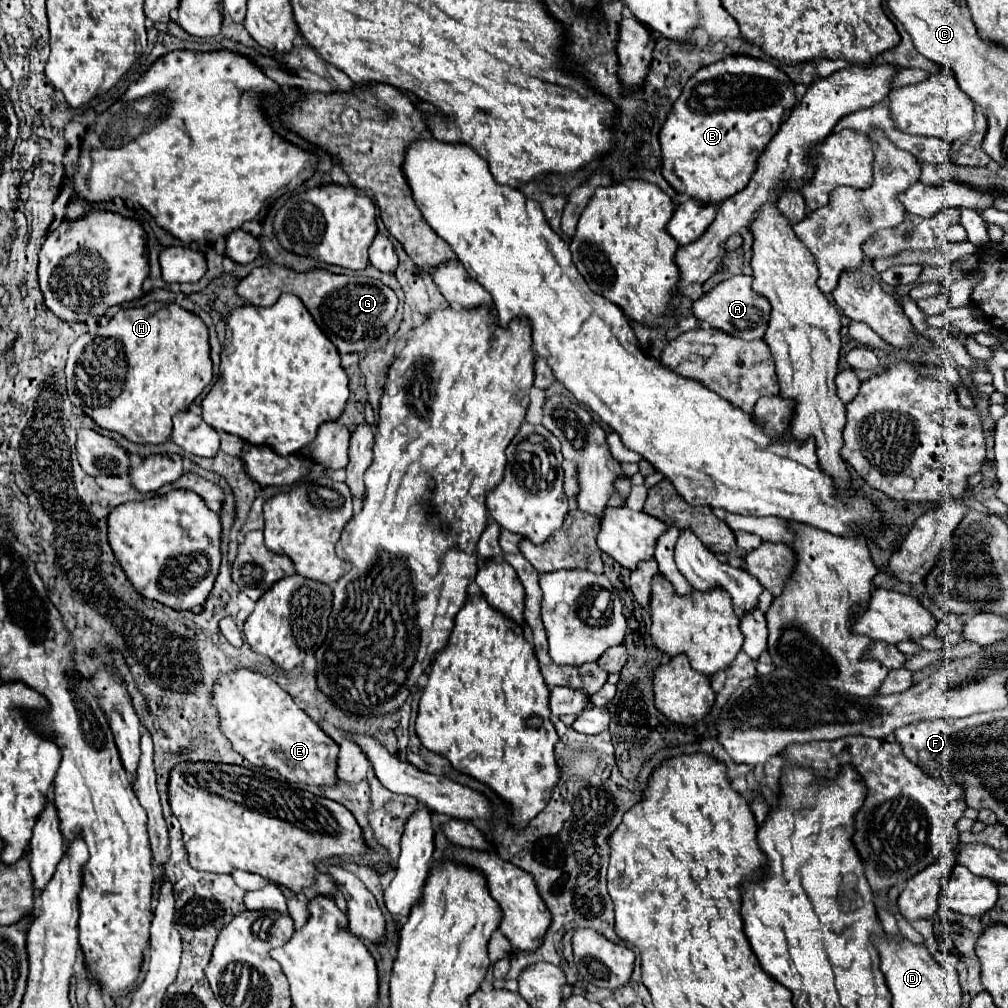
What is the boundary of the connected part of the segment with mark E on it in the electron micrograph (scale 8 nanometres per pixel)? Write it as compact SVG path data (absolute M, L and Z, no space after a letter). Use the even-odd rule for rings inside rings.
M254 671L222 675L214 685L212 703L220 717L220 729L252 765L274 769L292 783L336 787L338 745L270 677Z

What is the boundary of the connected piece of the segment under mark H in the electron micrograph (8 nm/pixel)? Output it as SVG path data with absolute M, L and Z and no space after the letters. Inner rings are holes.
M148 303L146 307L120 309L110 319L106 335L92 337L86 333L68 349L66 389L72 403L82 407L100 427L118 431L134 443L164 443L172 433L172 441L184 451L214 457L220 449L216 429L194 411L182 411L210 381L208 327L196 313L186 311L178 303Z

